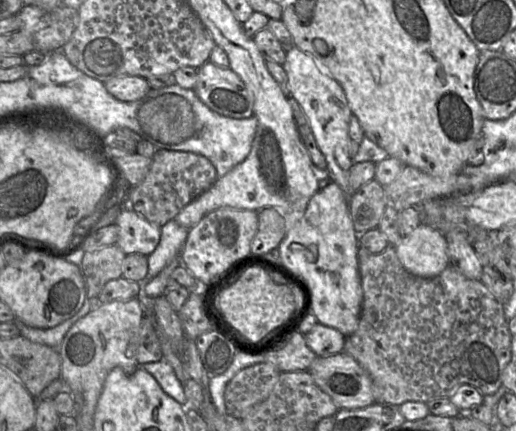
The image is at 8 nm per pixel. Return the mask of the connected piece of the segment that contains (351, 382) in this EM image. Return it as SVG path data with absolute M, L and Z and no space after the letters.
M344 351L317 356L308 371L316 385L339 409L359 409L374 403L370 376Z

